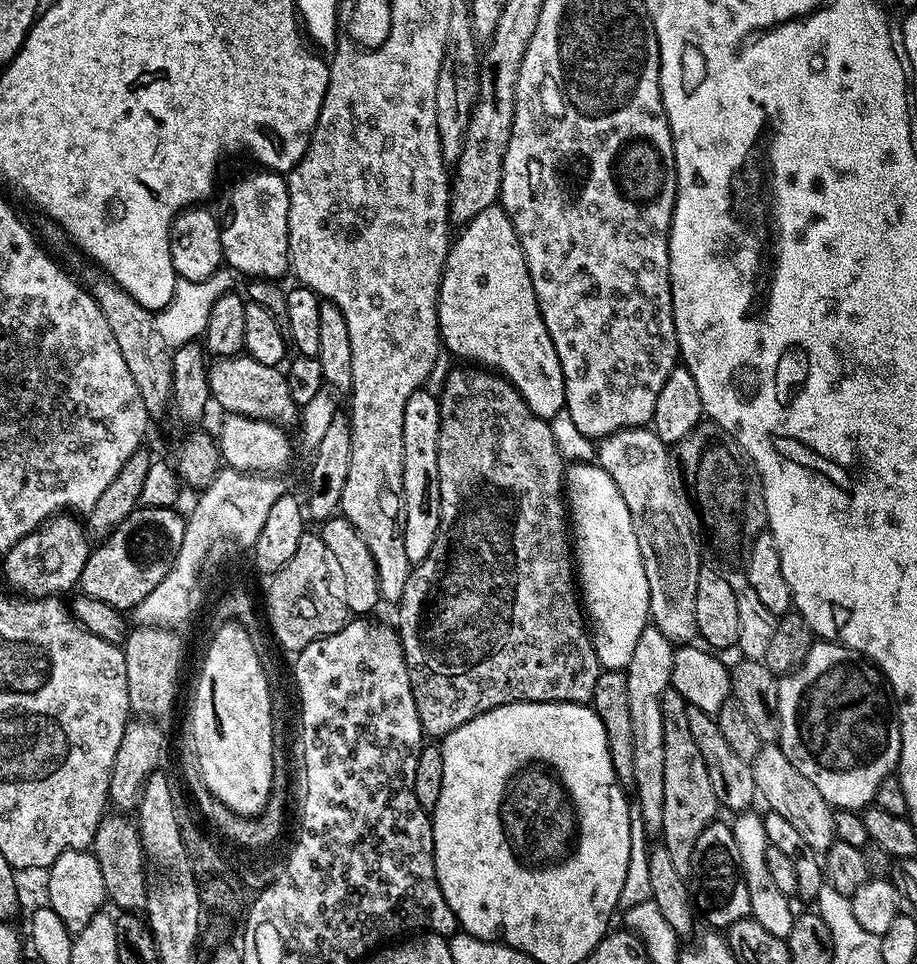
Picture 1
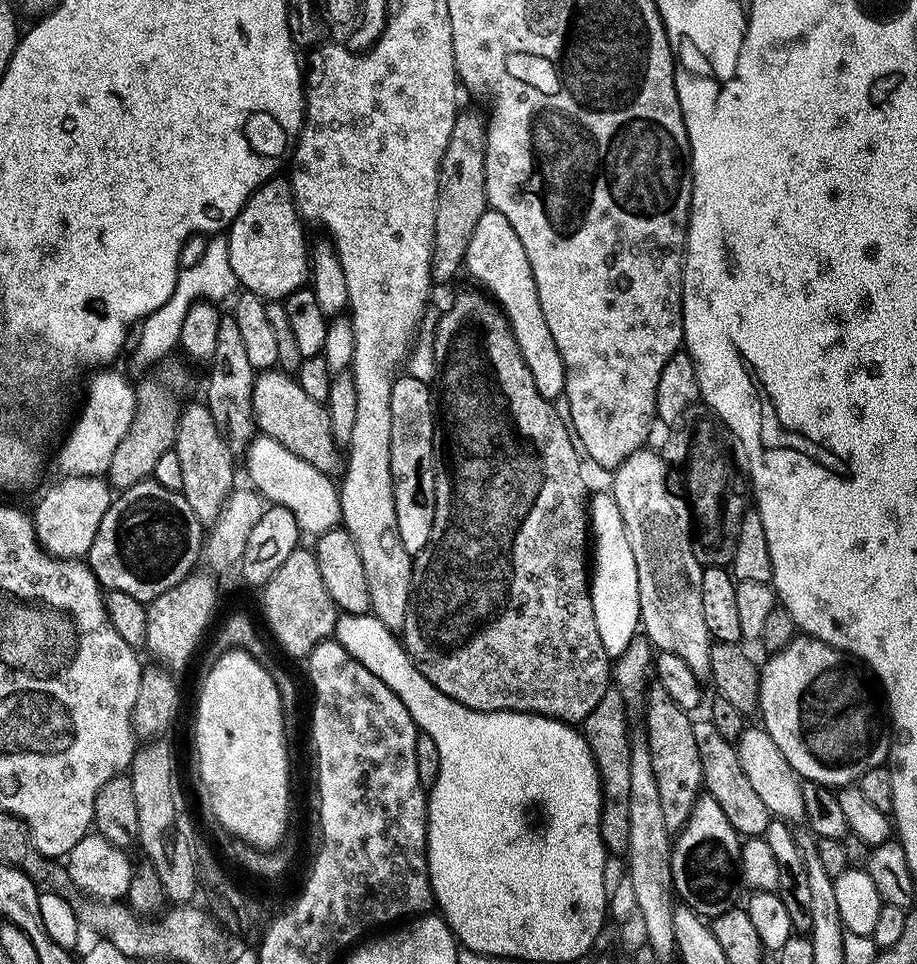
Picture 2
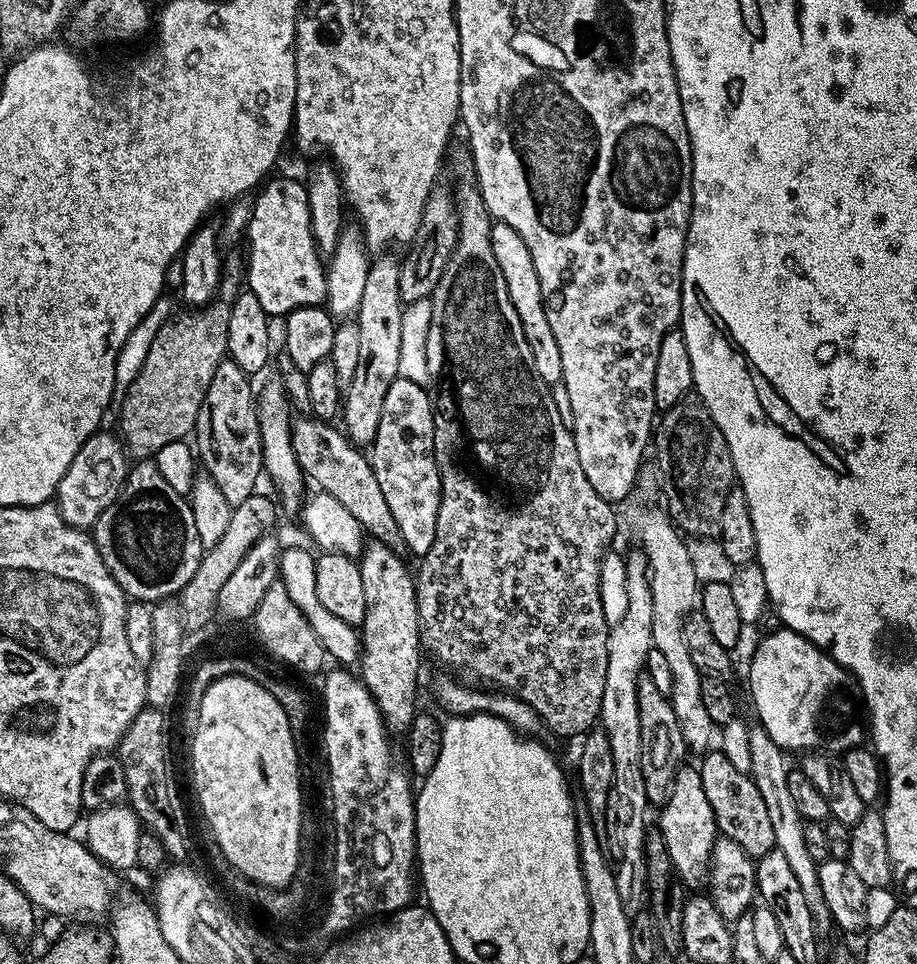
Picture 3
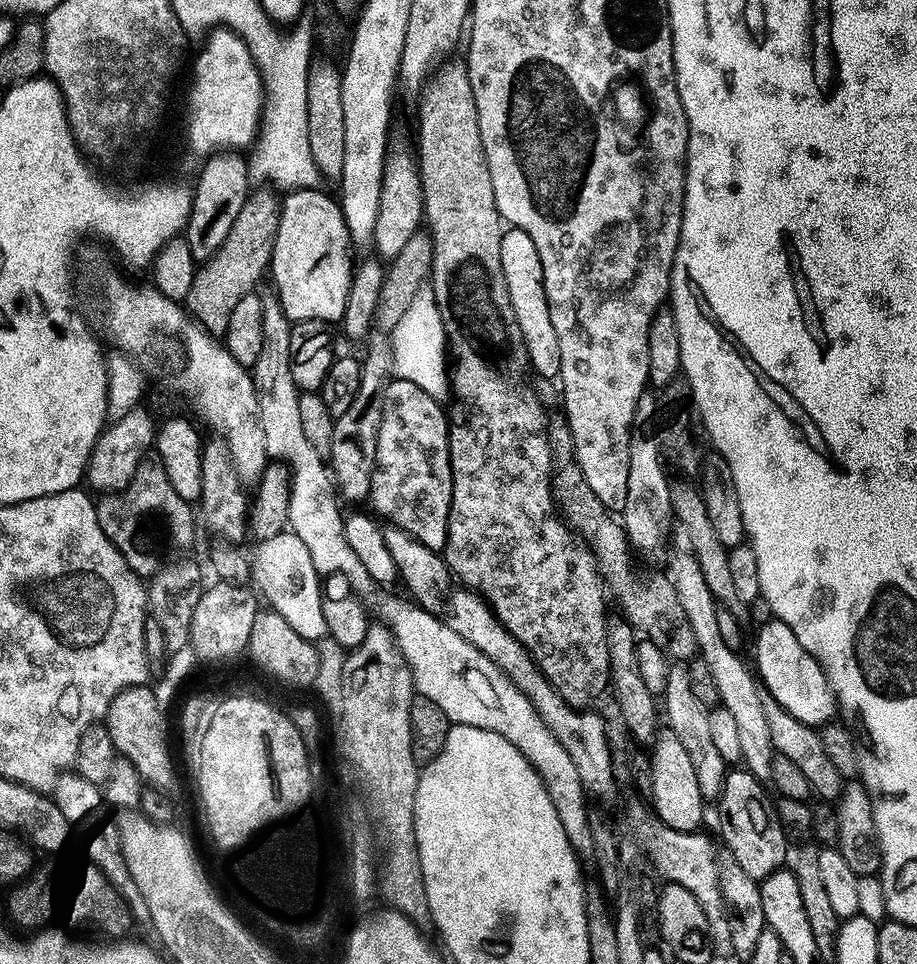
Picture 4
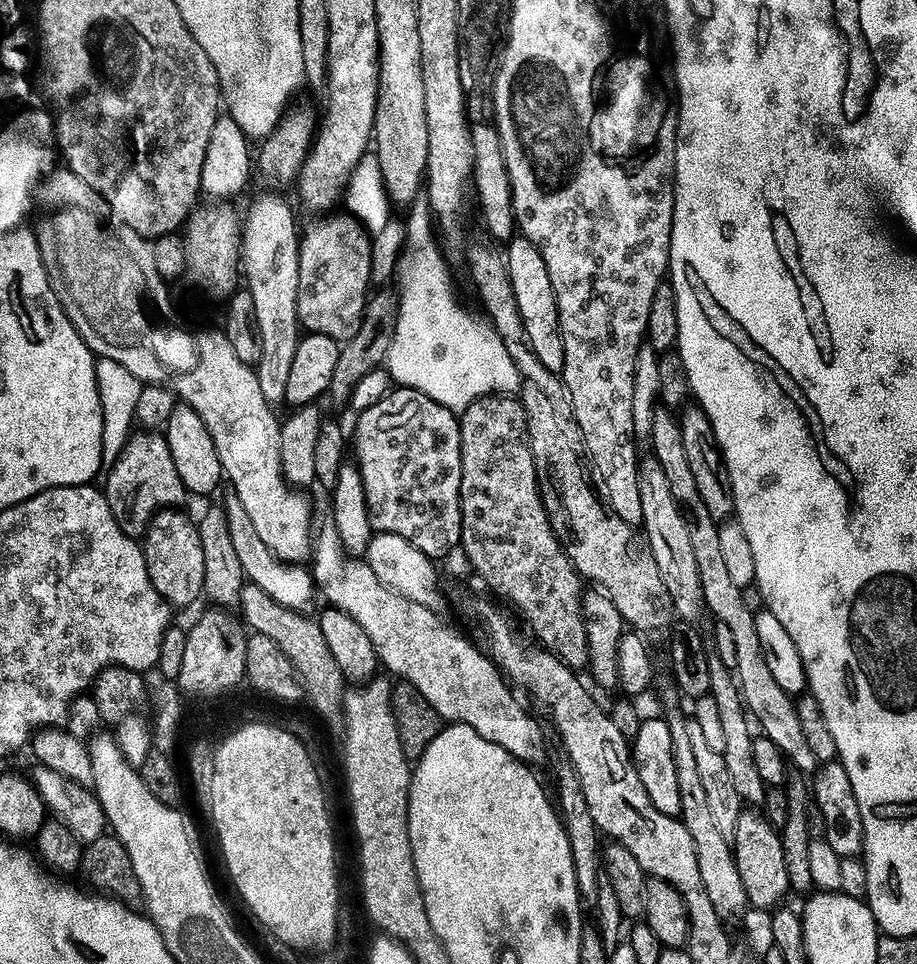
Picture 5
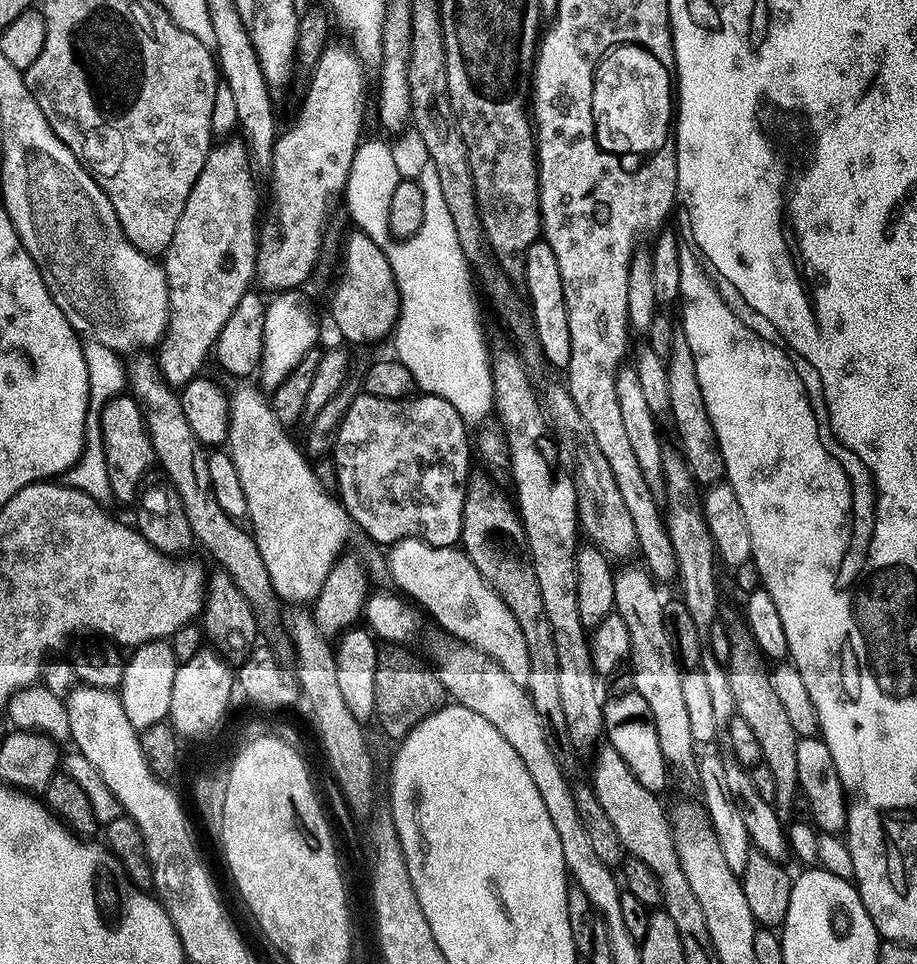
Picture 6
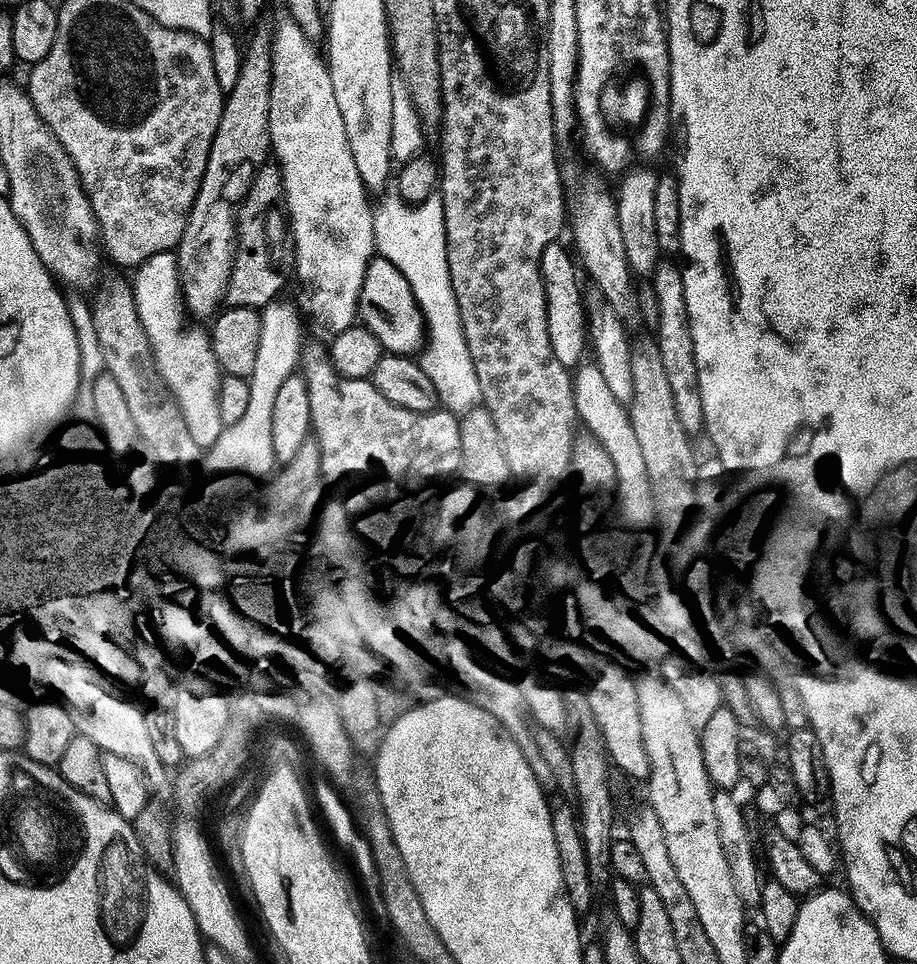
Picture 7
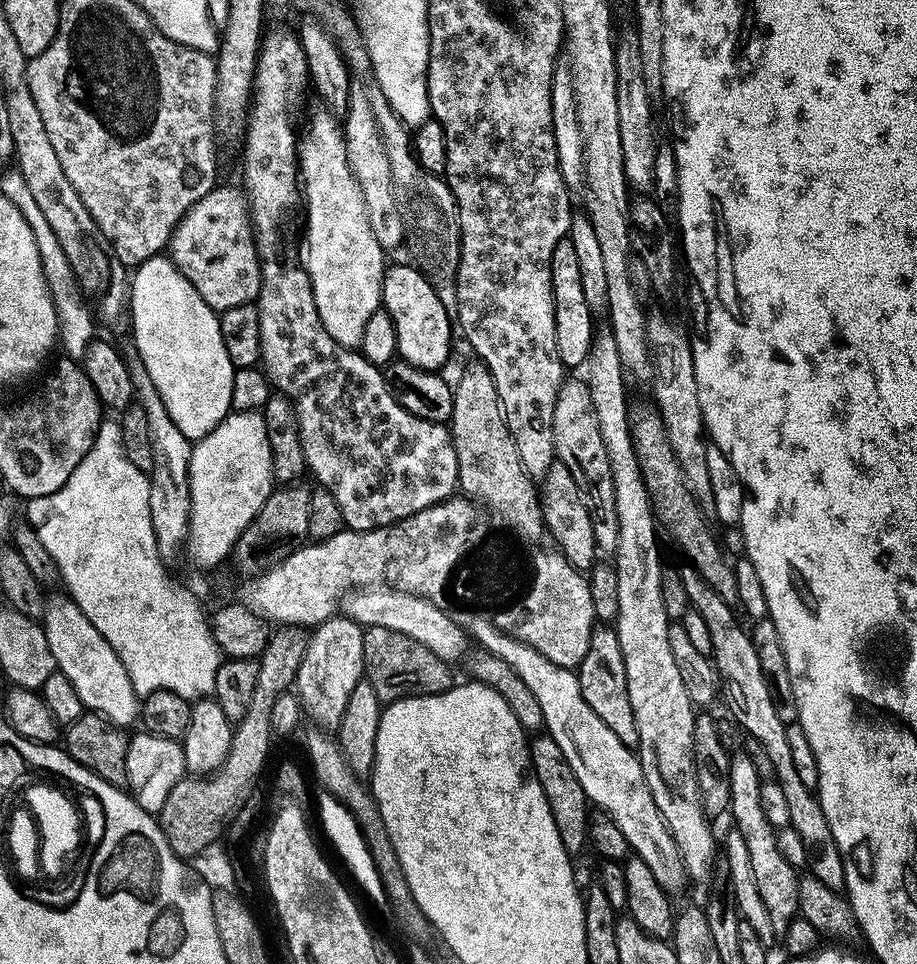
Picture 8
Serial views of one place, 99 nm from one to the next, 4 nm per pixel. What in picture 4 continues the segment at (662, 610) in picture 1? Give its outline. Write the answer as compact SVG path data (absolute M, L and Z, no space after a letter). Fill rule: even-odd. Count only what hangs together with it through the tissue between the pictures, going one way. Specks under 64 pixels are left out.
M676 662L668 669L666 686L662 693L662 716L666 726L674 730L674 734L682 742L690 763L694 766L694 774L698 777L698 790L702 790L702 798L706 802L720 799L720 791L724 785L724 778L730 771L730 766L718 754L715 743L710 735L709 708L702 706L690 687L688 669L683 663ZM664 699L664 700L663 700Z

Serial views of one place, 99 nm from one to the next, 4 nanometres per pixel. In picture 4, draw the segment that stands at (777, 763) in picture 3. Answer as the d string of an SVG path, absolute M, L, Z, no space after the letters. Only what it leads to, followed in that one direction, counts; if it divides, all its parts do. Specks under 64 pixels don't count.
M677 550L668 560L665 575L674 586L678 602L681 603L682 610L686 613L686 618L693 627L694 638L697 646L699 659L710 666L710 674L714 678L714 683L718 686L720 704L726 710L730 710L734 717L742 754L740 759L743 767L747 771L753 772L762 782L769 779L770 762L774 755L772 739L770 738L770 726L766 723L766 712L762 710L762 692L751 667L748 668L740 660L741 655L730 650L723 641L722 634L719 633L717 618L718 603L711 594L708 585L704 582L704 575L699 568L696 557L688 550Z

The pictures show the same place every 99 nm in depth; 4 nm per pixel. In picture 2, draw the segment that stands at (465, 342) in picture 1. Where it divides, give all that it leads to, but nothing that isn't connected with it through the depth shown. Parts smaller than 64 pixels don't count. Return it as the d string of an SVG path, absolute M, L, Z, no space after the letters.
M491 210L482 214L478 224L474 226L463 267L481 284L477 285L495 301L508 319L522 358L526 366L530 366L530 374L534 374L534 386L538 386L538 394L550 401L563 397L562 354L558 346L554 346L554 337L550 334L550 326L546 326L546 318L542 318L542 306L538 302L538 290L534 274L530 270L530 262L526 258L526 250L522 250L522 242L518 242L514 226L506 222L506 214Z

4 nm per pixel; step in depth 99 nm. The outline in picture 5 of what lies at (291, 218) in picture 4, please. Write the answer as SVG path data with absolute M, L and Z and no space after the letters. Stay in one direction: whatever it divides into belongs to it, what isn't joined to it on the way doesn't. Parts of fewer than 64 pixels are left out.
M349 214L328 216L310 225L305 232L303 229L300 236L296 315L309 333L321 331L328 320L326 333L330 338L337 342L351 339L364 317L371 284L372 242L359 220Z

